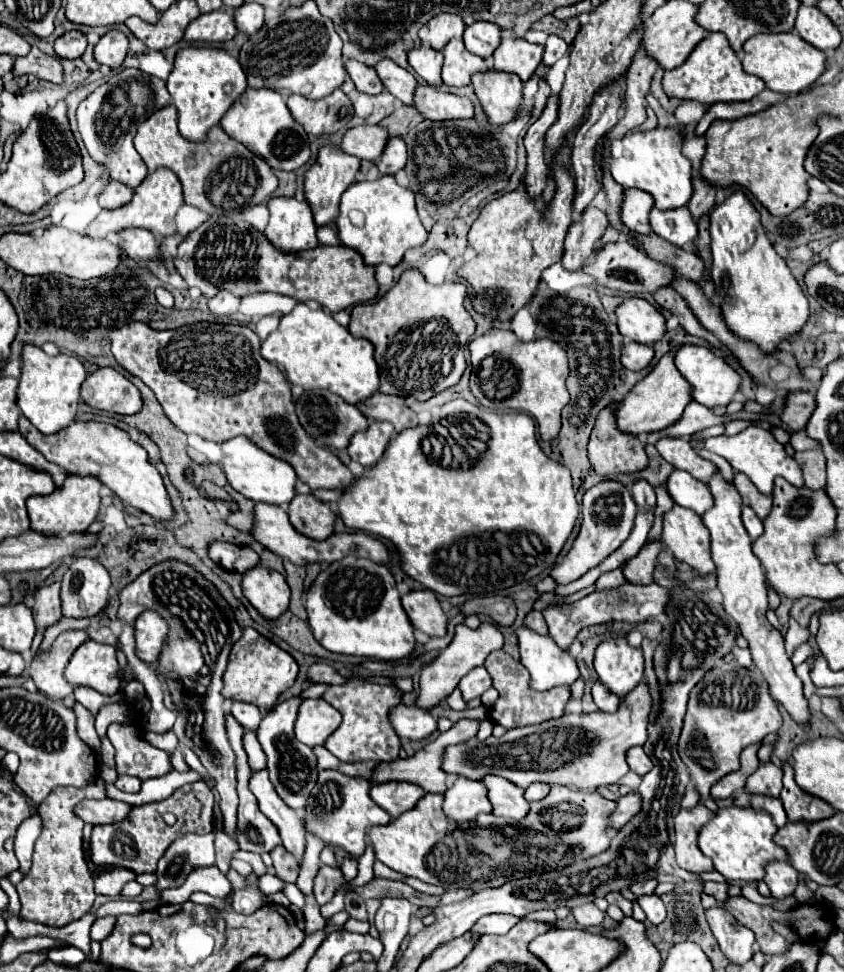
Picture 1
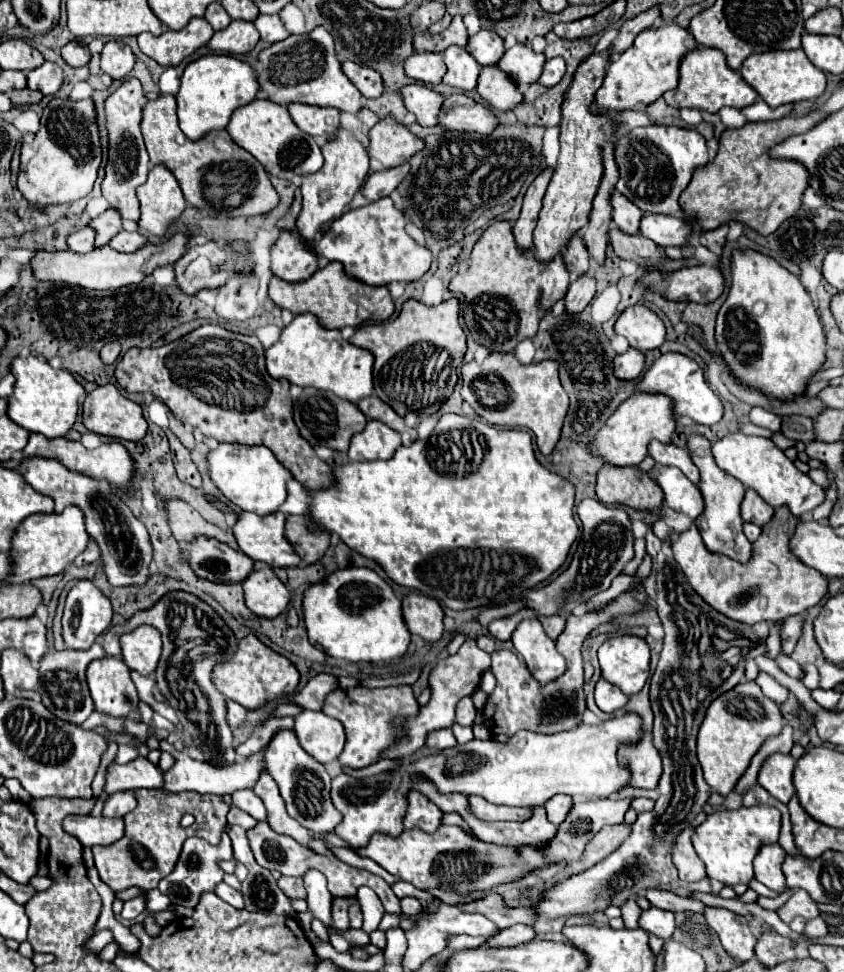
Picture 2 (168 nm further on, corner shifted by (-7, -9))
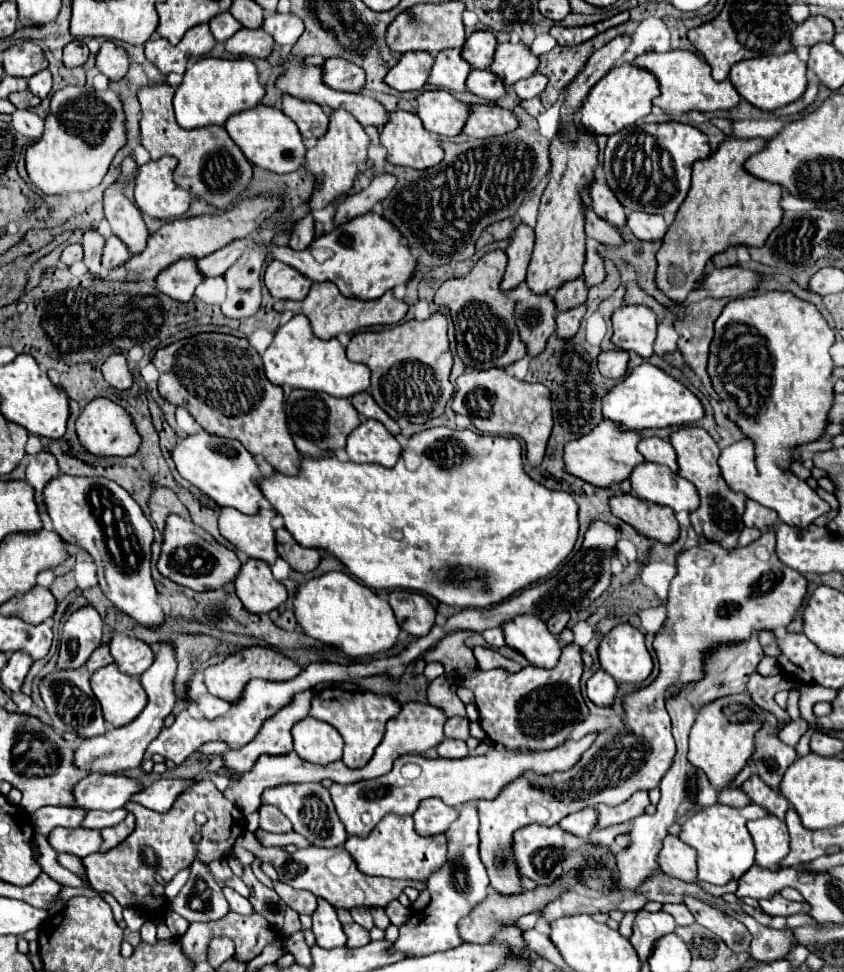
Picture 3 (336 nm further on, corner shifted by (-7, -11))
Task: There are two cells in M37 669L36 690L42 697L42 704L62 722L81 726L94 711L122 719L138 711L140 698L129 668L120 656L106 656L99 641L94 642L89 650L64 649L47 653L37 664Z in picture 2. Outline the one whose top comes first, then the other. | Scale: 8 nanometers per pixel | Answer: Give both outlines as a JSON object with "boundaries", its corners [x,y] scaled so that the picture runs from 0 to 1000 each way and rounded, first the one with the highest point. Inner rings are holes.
{"boundaries":[[[[117,659],[111,660],[105,669],[76,668],[56,672],[44,683],[46,699],[43,710],[50,717],[51,726],[73,743],[82,743],[89,747],[101,744],[113,731],[111,721],[103,704],[102,690],[105,682],[124,675]]],[[[127,674],[110,679],[103,687],[102,699],[113,731],[145,740],[164,731],[166,718],[162,708],[142,675]]]]}

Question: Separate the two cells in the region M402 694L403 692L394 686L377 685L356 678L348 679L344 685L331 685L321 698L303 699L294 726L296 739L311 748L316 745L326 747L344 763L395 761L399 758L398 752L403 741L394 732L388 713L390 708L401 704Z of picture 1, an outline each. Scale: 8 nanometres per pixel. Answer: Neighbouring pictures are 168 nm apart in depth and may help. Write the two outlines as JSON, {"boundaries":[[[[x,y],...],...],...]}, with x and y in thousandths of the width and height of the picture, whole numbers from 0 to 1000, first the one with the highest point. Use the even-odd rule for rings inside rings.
{"boundaries":[[[[422,698],[412,699],[408,705],[392,705],[380,719],[390,721],[404,734],[406,741],[403,748],[383,764],[383,769],[408,785],[472,781],[477,762],[467,753],[460,734],[462,728],[475,724],[476,714],[477,712],[467,706],[447,705]]],[[[359,719],[355,724],[348,752],[353,762],[371,770],[383,767],[386,760],[403,748],[405,737],[385,719]]]]}

